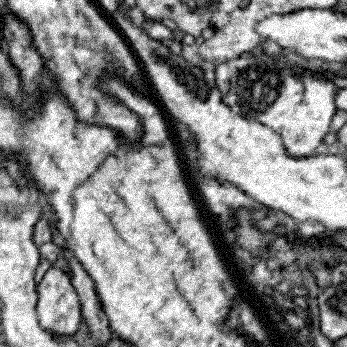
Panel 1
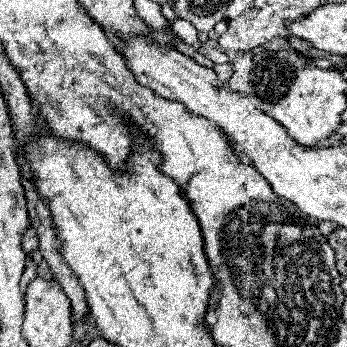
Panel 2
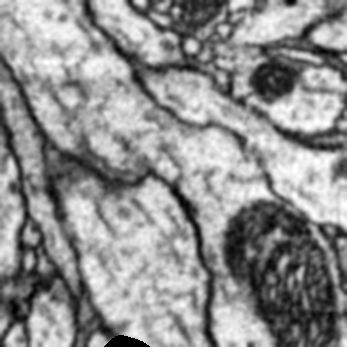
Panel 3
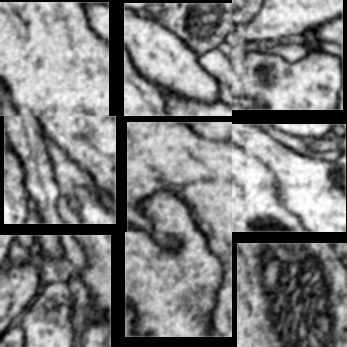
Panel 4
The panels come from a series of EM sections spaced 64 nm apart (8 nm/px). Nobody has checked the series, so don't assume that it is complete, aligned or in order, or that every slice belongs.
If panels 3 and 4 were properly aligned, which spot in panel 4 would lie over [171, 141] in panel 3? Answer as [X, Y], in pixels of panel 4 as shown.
[182, 147]

